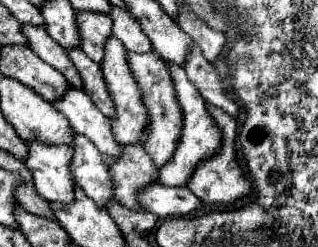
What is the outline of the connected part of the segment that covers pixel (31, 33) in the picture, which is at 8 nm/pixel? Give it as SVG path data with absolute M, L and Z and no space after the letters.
M23 25L23 35L29 37L29 47L51 67L55 67L59 73L65 75L65 79L75 85L75 89L83 87L83 81L75 69L75 65L71 65L67 53L63 51L63 47L53 41L43 27L33 27L33 25Z

